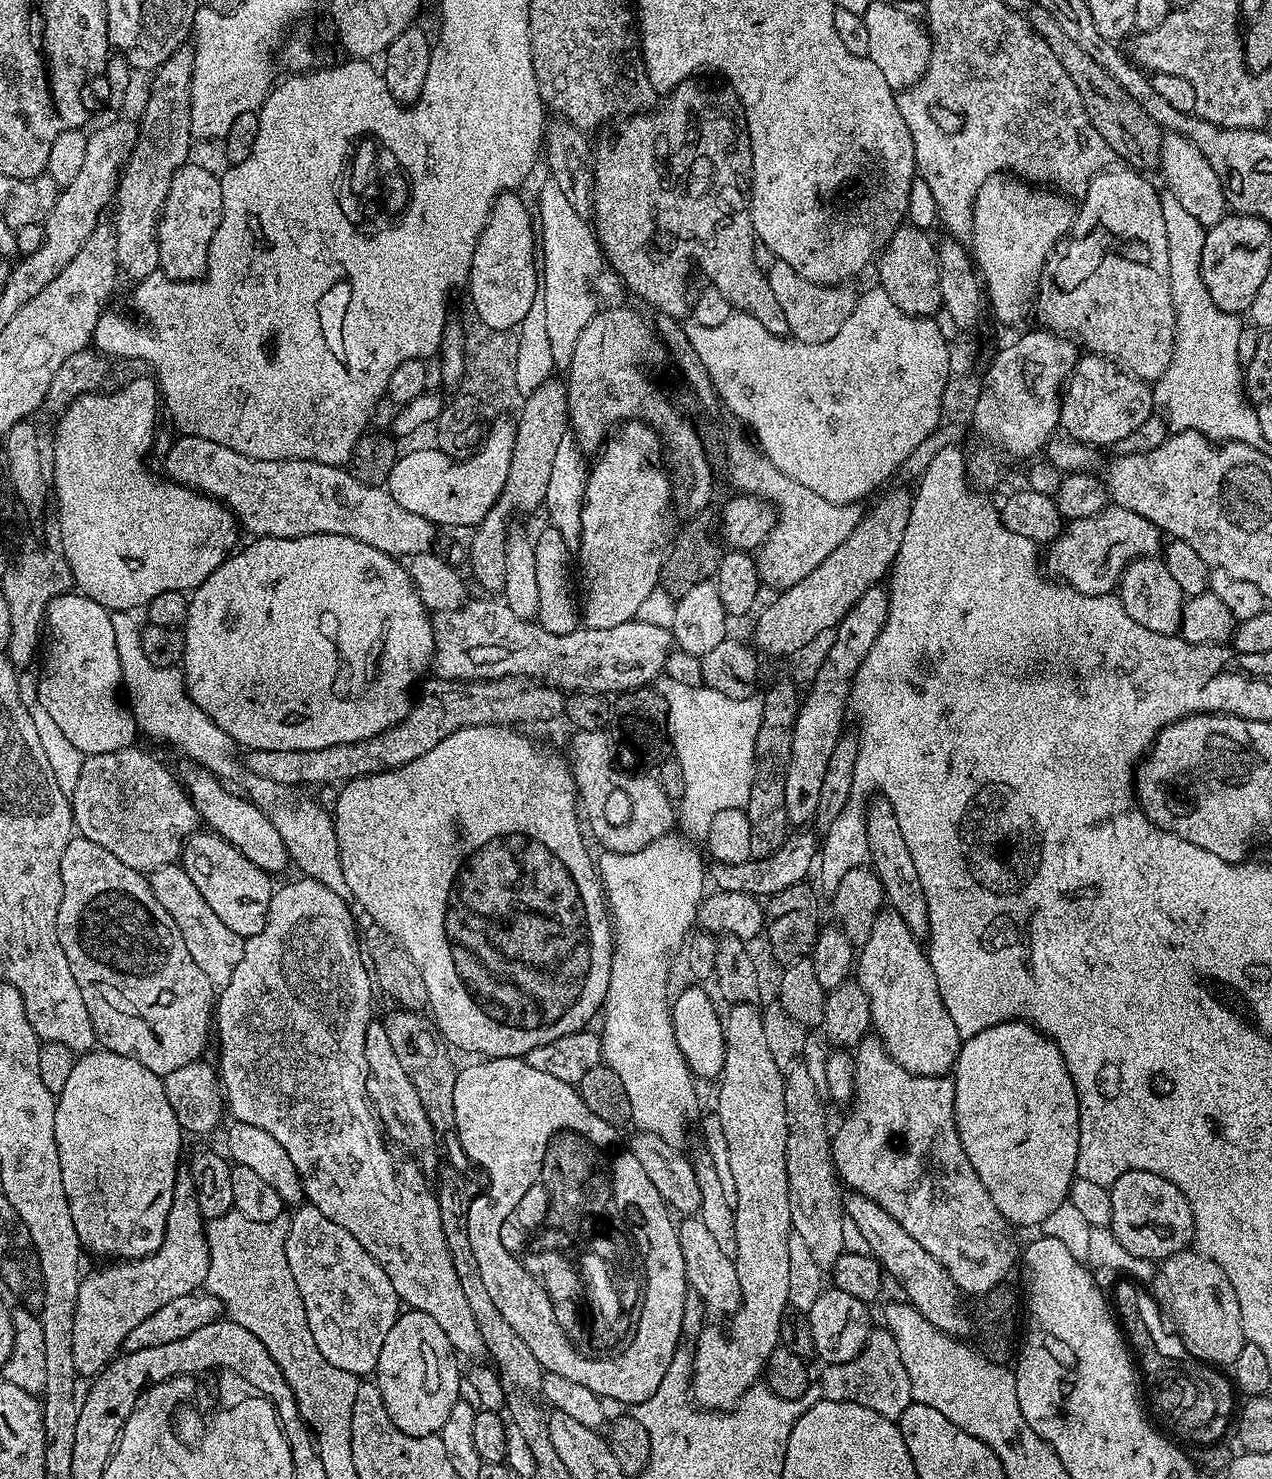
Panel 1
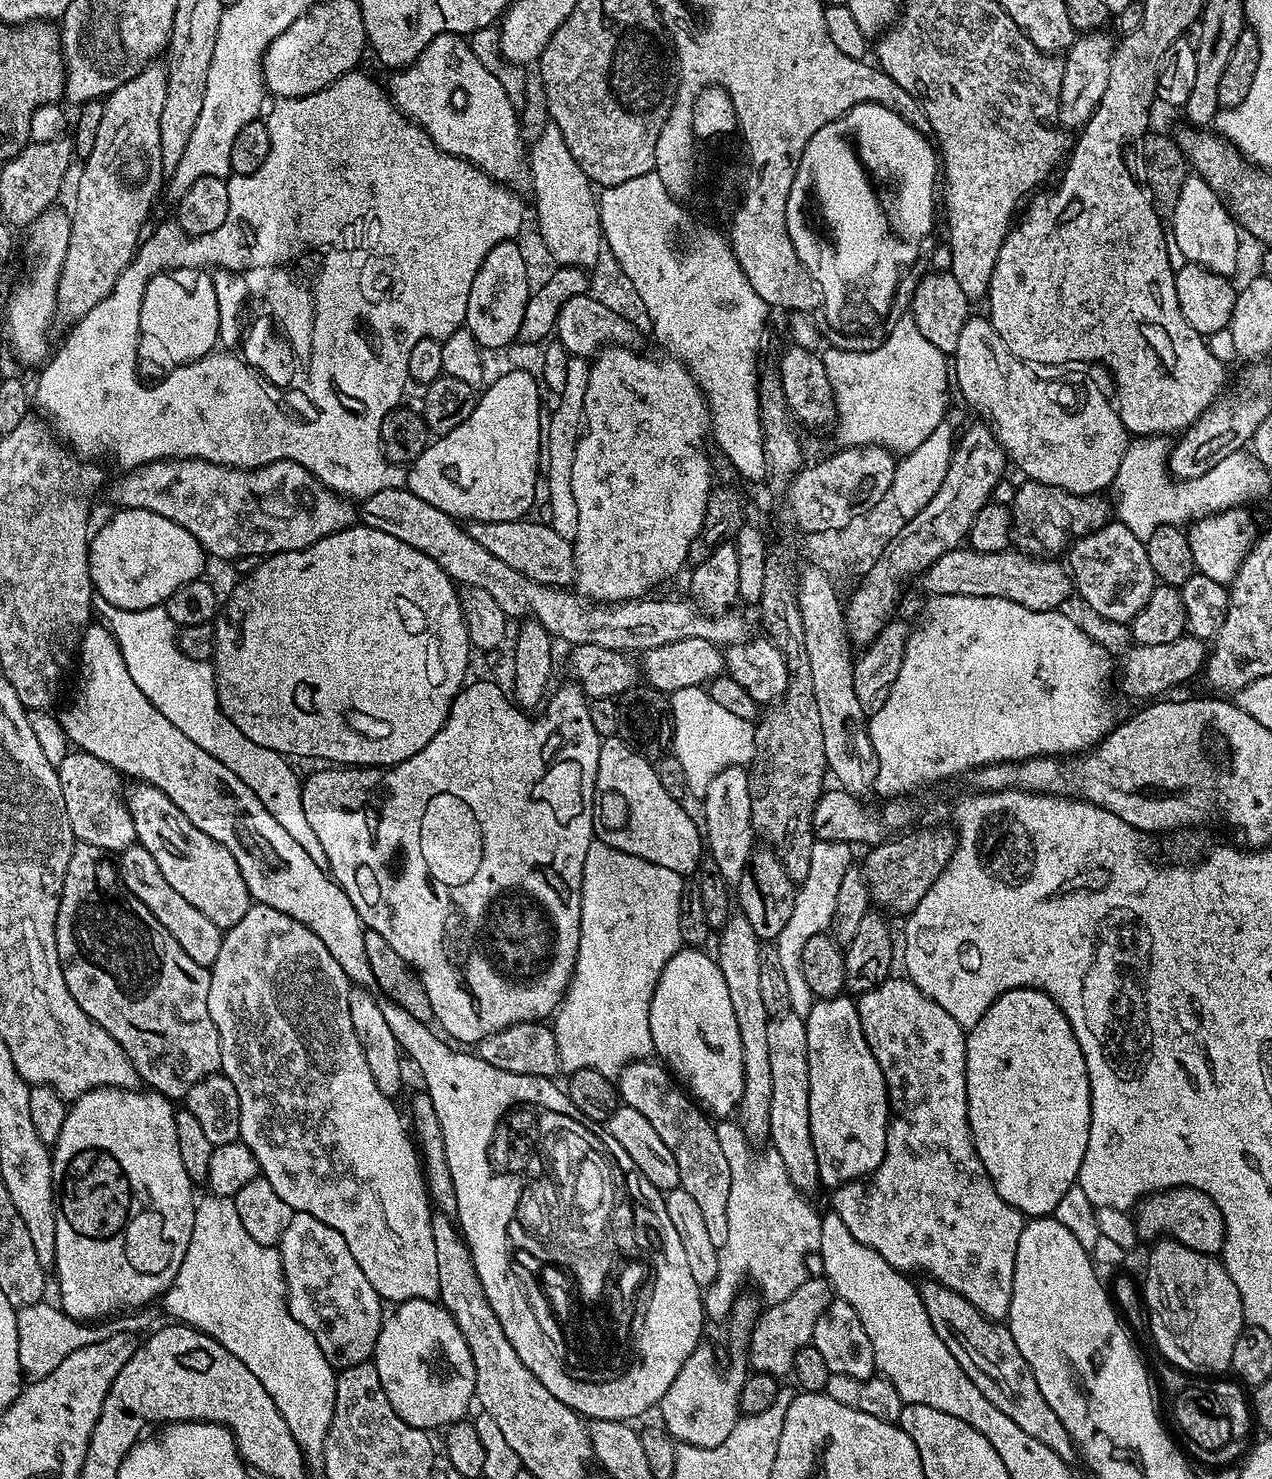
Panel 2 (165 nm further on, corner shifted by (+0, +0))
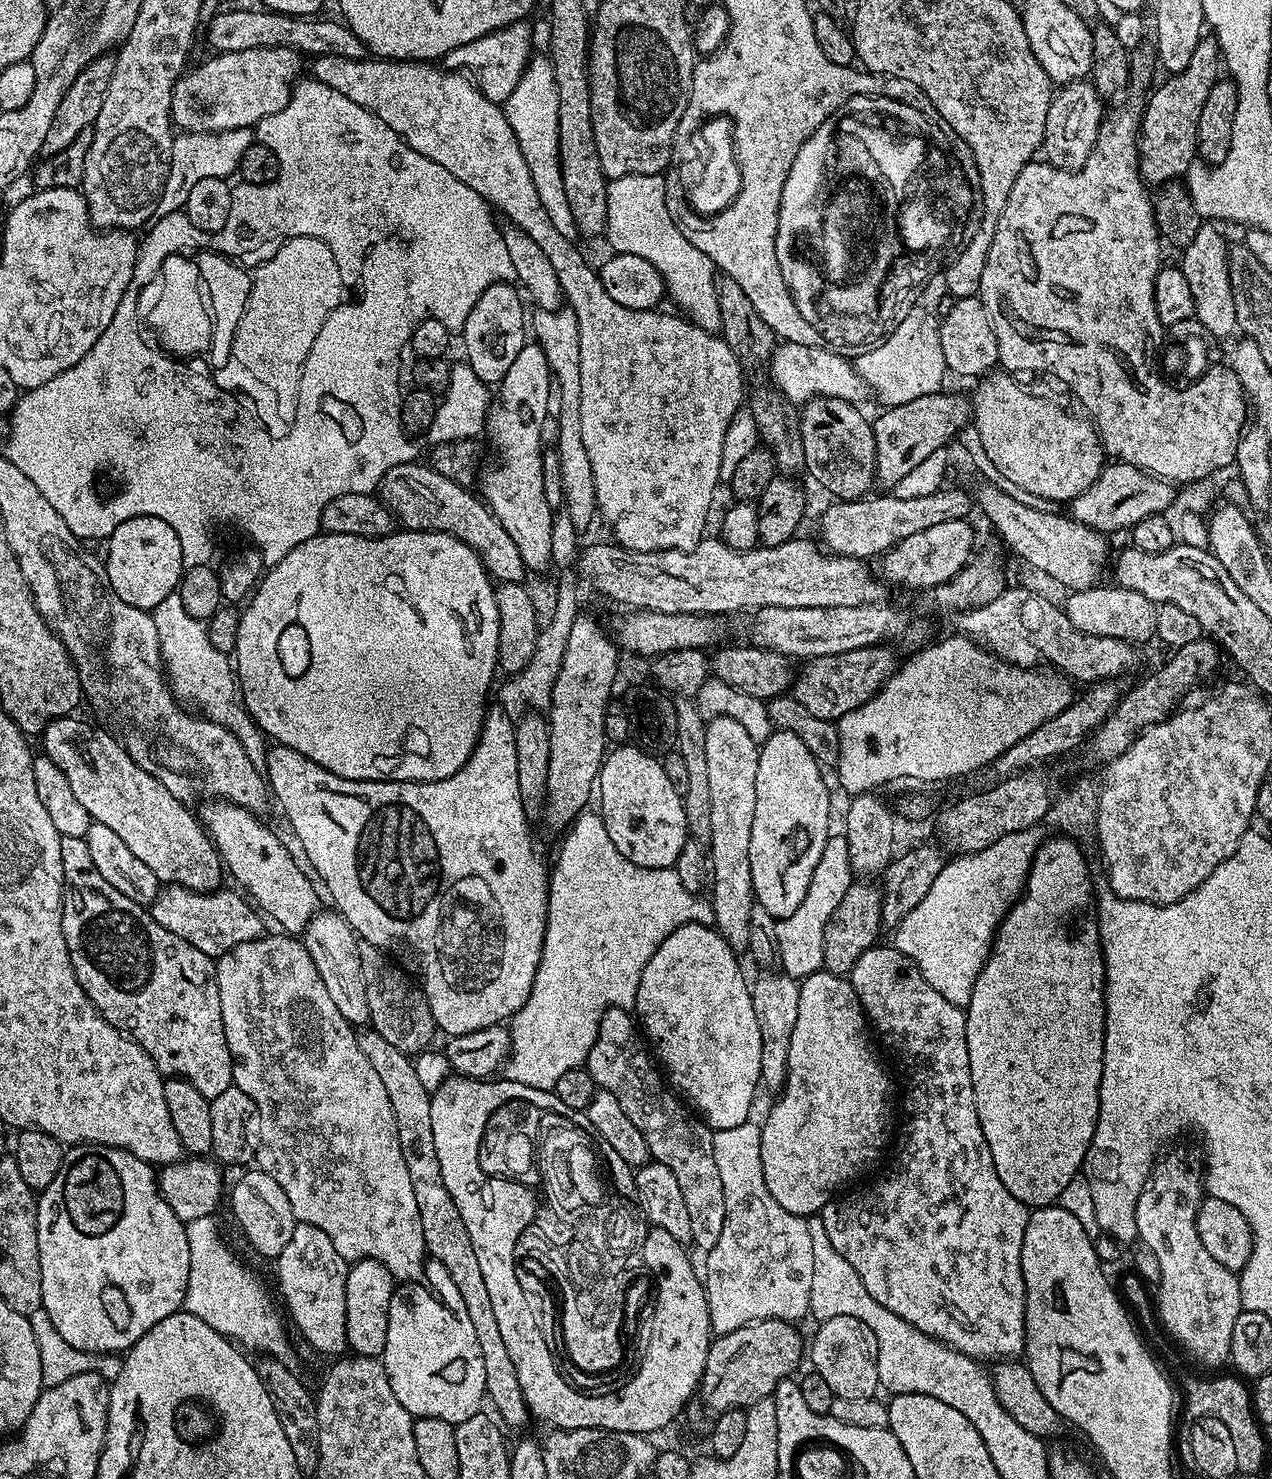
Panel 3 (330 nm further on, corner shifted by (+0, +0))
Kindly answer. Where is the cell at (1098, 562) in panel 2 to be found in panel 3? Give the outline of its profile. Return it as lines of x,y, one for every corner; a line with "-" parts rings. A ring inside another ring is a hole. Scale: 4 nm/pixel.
980,482
974,489
974,500
978,505
978,512
980,510
996,527
996,534
1010,549
1011,555
1013,552
1014,555
1021,556
1030,567
1057,580
1064,590
1077,592
1097,587
1101,583
1100,575
1108,560
1109,537
1105,533
1086,527
1068,514
1032,510
1004,494
998,486
987,482

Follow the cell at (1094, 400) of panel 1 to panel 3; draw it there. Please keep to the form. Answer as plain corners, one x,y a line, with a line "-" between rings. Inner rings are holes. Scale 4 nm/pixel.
1003,370
993,371
977,383
981,384
977,386
976,393
970,396
971,419
982,438
983,449
994,462
995,469
1003,473
1004,477
1010,478
1010,482
1044,498
1071,502
1098,479
1105,466
1106,453
1100,444
1100,435
1096,433
1091,419
1083,415
1072,417
1058,405
1027,392
1016,380
1019,379

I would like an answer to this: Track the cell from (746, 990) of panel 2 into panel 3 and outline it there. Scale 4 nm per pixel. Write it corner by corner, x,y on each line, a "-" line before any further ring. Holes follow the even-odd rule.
729,716
711,717
706,728
706,759
713,835
710,845
710,899
716,919
714,928
733,950
744,950
750,938
750,910
754,903
750,878
750,826
754,826
754,778
758,778
760,769
758,741
746,734
742,722
736,722

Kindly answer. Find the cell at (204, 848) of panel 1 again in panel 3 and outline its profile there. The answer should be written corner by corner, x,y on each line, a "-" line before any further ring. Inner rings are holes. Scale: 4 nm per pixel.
71,715
51,720
42,733
42,752
66,774
70,790
74,790
89,817
114,830
114,834
126,842
126,847
140,861
146,862
165,885
180,884
195,892
217,891
221,887
220,879
225,879
226,869
197,813
174,798
158,778
142,770
115,735
112,737
76,719

